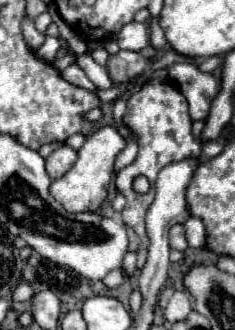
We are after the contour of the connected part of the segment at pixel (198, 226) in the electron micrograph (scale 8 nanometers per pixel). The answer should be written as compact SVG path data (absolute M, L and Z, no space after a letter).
M188 216L188 220L184 222L184 230L186 230L186 240L188 246L192 248L200 248L206 242L206 226L200 218L196 216Z

